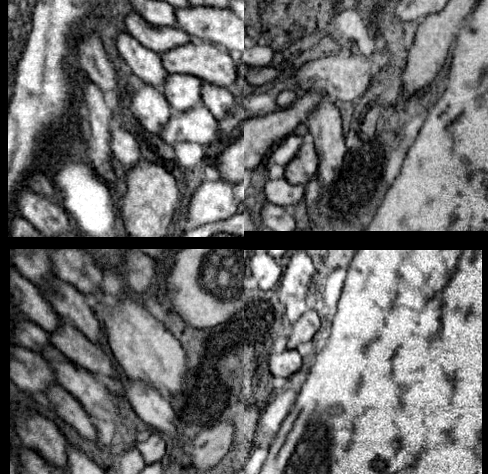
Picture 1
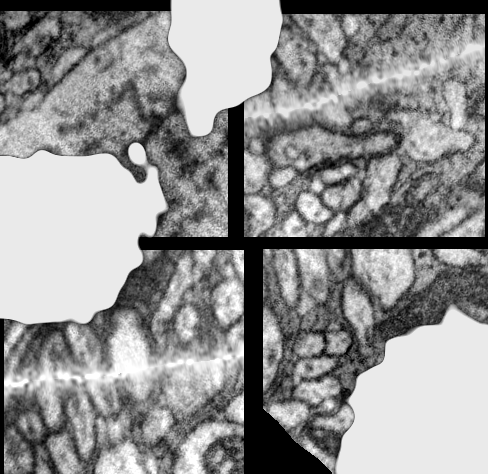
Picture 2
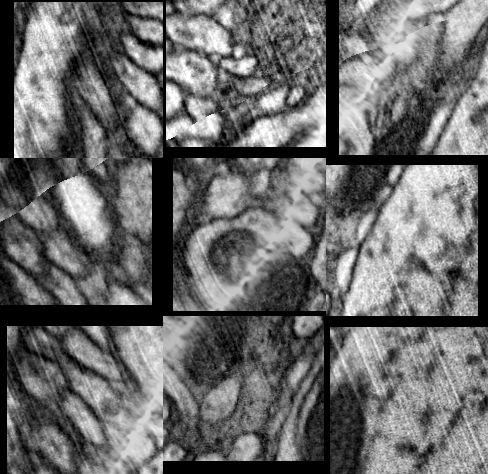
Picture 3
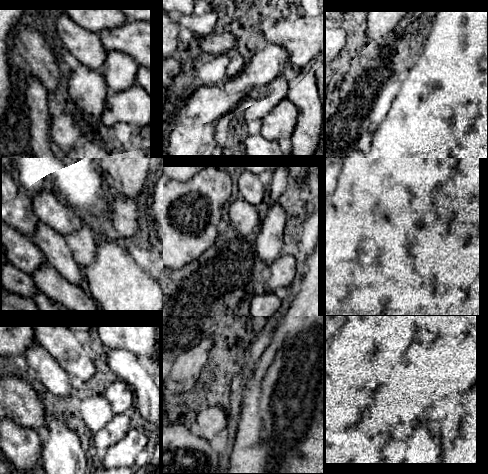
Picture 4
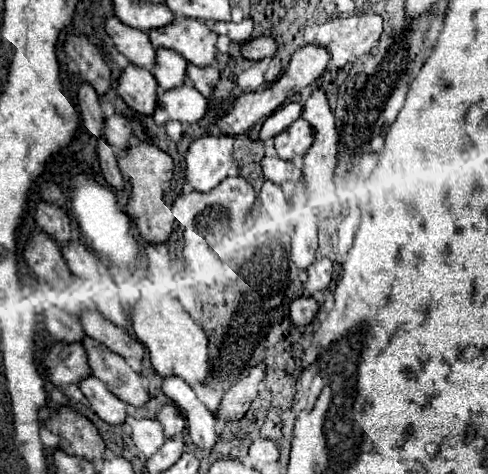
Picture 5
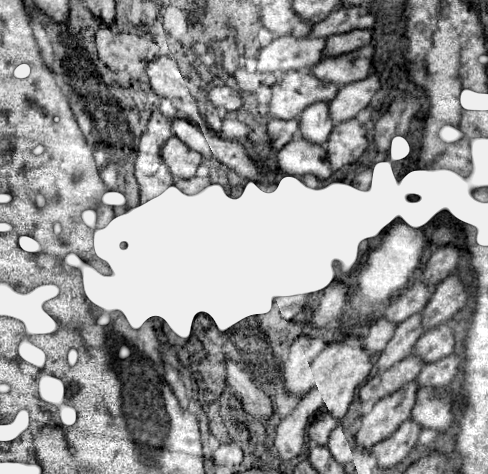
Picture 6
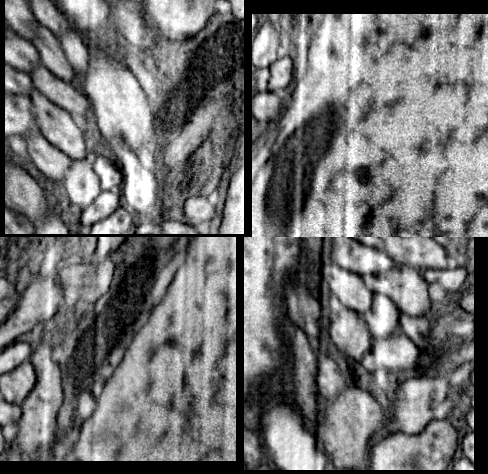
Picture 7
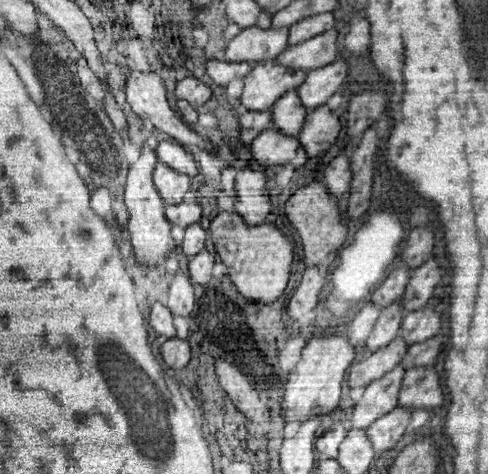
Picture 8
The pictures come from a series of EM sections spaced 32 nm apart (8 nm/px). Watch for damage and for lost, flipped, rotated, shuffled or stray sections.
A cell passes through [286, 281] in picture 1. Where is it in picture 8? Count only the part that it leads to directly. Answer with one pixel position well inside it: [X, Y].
[180, 302]

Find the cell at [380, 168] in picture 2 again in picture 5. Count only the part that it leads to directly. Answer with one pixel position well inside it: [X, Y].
[319, 163]

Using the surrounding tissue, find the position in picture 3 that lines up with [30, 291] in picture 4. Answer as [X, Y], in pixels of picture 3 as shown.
[62, 358]

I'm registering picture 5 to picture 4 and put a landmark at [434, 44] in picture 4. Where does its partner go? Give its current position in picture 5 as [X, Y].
[444, 42]

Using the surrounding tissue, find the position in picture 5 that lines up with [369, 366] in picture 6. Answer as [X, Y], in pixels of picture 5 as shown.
[138, 326]

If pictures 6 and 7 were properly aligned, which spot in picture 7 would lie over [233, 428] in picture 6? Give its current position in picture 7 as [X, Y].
[195, 181]

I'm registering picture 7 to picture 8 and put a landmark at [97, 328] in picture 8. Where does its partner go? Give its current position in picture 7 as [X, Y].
[346, 84]

